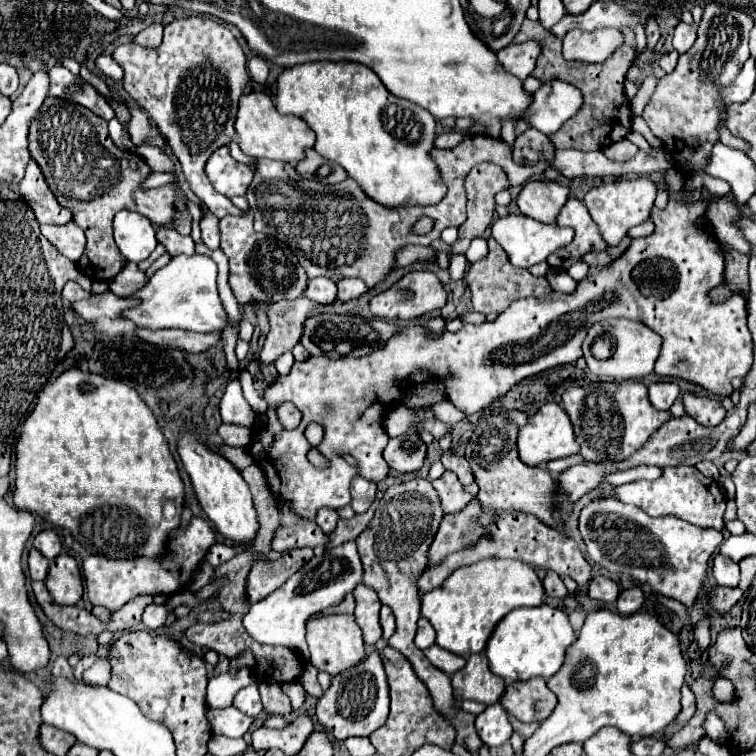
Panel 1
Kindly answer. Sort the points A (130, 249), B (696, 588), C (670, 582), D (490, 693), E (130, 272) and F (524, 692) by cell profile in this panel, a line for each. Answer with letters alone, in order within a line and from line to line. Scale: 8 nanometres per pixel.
A
B C
D
E
F

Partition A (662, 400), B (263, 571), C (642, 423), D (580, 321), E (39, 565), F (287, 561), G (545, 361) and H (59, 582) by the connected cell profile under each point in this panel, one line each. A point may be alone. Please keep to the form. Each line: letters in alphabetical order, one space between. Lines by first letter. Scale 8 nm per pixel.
A
B F
C
D G
E
H

